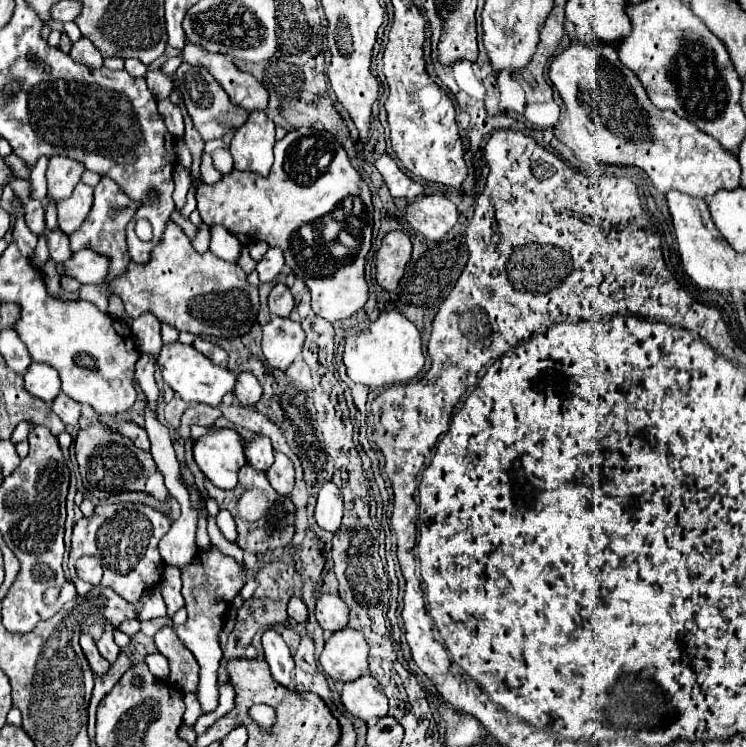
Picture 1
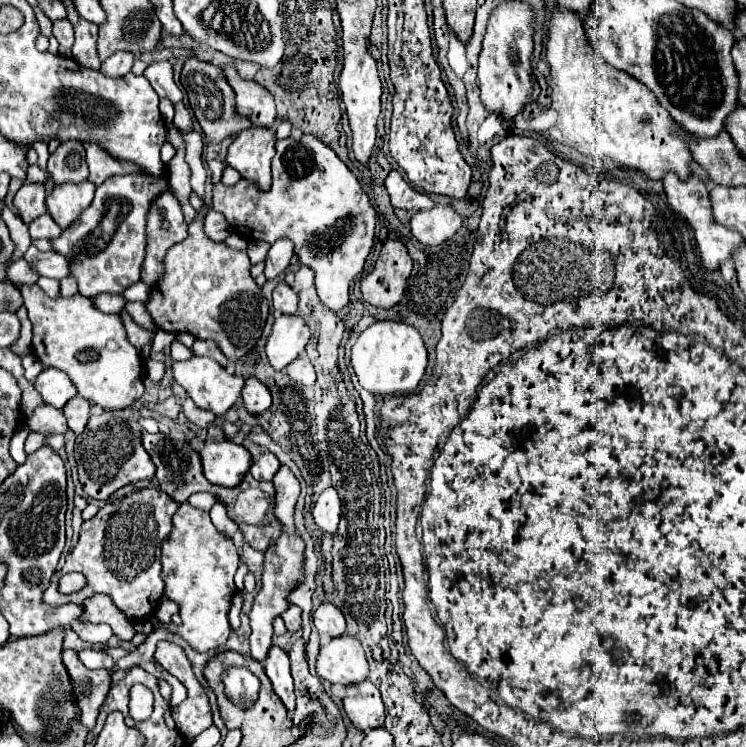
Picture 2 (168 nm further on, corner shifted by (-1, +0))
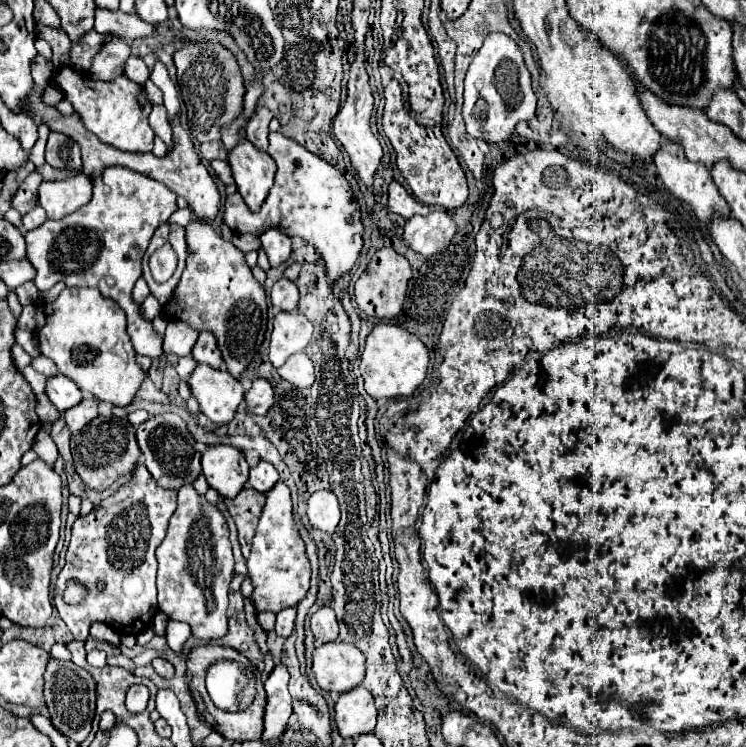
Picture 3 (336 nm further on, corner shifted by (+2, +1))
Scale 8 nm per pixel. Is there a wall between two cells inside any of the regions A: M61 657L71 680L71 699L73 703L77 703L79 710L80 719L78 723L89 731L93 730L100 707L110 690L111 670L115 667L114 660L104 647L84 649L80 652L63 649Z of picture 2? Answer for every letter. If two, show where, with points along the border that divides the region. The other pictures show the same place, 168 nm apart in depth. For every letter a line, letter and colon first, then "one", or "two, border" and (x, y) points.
A: two, border (77, 652), (77, 658), (86, 667), (104, 668), (110, 671)

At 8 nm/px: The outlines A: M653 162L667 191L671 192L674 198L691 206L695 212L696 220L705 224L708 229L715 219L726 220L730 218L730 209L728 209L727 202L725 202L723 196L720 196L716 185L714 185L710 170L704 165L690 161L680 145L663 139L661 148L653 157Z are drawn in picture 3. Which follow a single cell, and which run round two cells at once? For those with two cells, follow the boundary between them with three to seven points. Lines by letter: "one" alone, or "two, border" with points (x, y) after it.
A: one

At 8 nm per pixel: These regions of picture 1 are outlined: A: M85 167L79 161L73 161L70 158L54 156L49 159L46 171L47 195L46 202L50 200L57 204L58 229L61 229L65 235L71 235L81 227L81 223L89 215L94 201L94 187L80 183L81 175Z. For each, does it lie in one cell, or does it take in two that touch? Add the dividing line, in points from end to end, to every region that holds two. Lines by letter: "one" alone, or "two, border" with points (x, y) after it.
A: two, border (79, 182), (69, 197), (55, 202)

